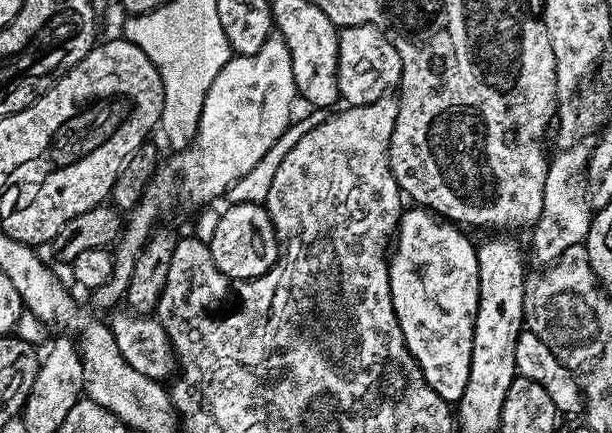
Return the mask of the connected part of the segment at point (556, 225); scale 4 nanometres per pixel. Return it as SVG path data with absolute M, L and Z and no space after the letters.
M588 141L579 142L581 143L565 149L561 154L554 153L550 159L547 180L544 184L543 212L530 233L538 263L541 264L550 264L564 255L569 246L584 243L589 232L593 209L586 195L584 172L589 161L591 146Z

